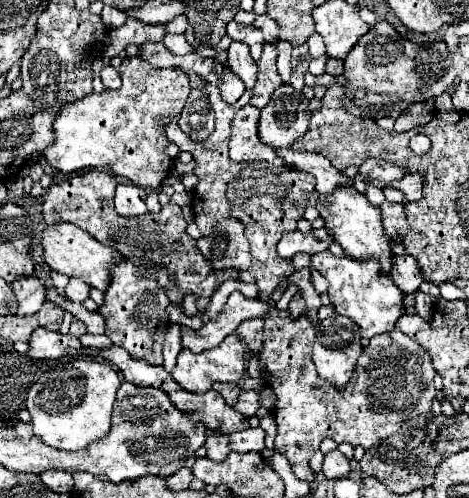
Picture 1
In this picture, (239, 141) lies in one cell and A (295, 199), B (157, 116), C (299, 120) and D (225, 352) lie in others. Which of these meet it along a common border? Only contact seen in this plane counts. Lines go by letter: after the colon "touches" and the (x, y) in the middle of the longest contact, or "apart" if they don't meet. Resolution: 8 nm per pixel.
A: touches (244, 162)
B: apart
C: touches (258, 134)
D: apart

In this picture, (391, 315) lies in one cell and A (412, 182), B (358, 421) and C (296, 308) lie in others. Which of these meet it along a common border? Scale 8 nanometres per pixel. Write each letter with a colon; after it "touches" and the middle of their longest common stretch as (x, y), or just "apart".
A: apart
B: touches (382, 333)
C: apart

